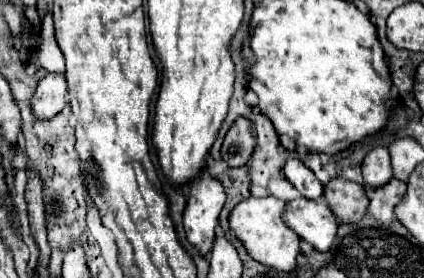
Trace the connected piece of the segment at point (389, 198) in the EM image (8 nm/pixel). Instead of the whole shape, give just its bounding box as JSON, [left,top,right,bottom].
[365,178,405,222]

